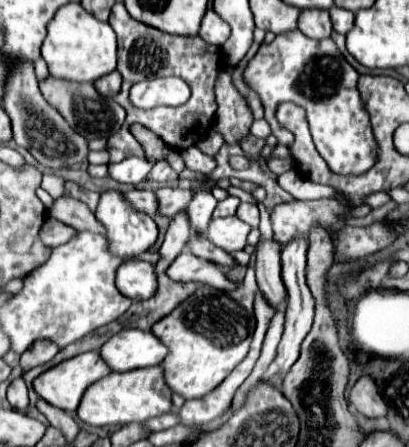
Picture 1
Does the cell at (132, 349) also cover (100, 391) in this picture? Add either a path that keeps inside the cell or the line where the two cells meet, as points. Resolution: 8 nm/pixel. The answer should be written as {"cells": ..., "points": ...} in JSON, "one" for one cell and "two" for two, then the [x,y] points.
{"cells":"two","points":[[112,371],[128,372],[129,370],[136,370],[137,368],[146,368],[161,365]]}

